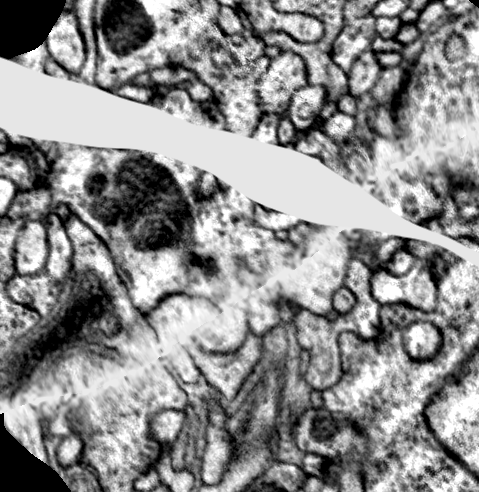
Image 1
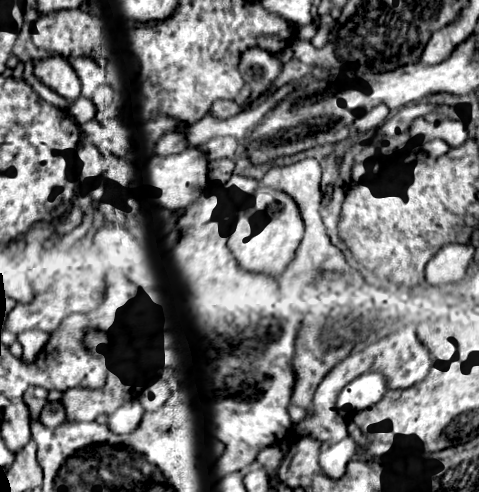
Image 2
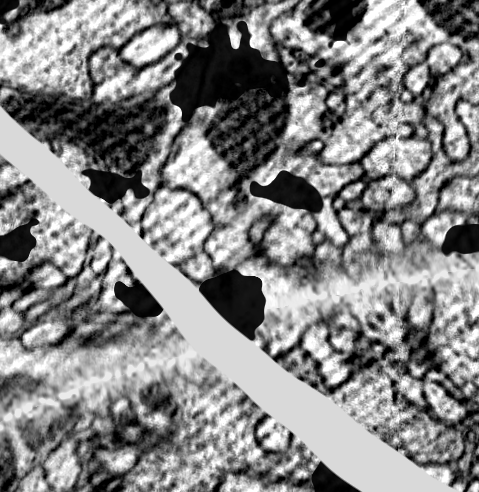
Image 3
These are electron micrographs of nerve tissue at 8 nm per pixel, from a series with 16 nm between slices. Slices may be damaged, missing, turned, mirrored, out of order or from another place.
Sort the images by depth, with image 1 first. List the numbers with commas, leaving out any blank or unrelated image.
1, 3, 2

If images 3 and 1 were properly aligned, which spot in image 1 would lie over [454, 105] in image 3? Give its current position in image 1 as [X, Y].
[272, 10]

